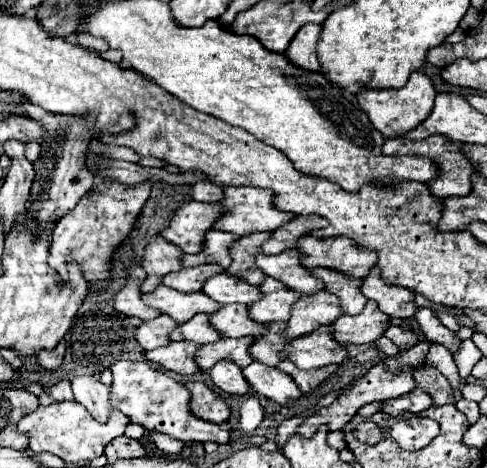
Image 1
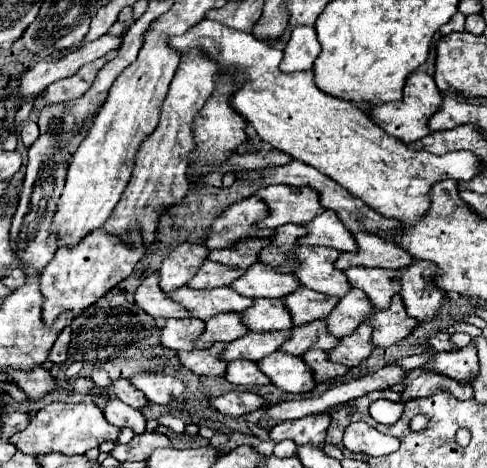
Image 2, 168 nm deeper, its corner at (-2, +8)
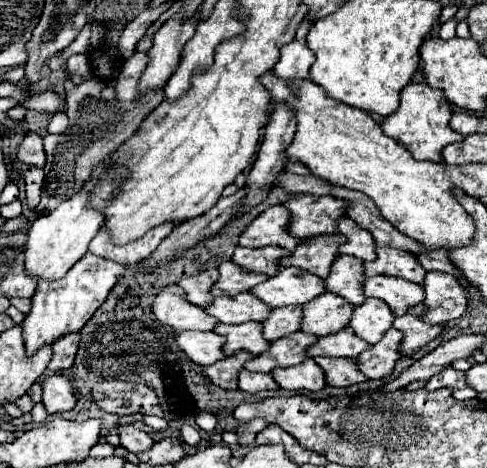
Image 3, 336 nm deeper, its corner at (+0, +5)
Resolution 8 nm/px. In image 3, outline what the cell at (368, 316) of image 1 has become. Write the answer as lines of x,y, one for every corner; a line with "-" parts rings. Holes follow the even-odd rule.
411,313
397,317
395,323
393,323
393,327
405,333
405,339
401,343
401,351
405,355
417,353
421,347
425,347
427,343
431,343
435,337
439,337
443,333
443,329
445,329
445,325
425,323
423,319
419,319
419,317
411,315

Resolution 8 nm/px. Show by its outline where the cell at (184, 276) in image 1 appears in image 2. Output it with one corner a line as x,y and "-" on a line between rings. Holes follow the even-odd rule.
205,260
203,266
197,270
197,274
187,282
189,288
217,288
217,286
227,286
239,276
243,276
245,270
241,268
229,268
219,262

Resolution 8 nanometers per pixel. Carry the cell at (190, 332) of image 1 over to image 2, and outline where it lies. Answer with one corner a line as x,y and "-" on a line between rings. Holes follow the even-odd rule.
219,312
205,322
205,330
195,340
195,346
209,348
209,346
213,346
213,342
237,340
237,336
241,336
241,332
247,332
247,328
241,324
241,320
237,320
237,314

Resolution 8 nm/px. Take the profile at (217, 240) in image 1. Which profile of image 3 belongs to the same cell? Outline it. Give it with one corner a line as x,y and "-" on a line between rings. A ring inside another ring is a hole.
237,247
233,255
233,263
237,263
245,271
267,273
269,277
273,277
277,275
275,271
279,271
279,259
287,255
291,253
281,247
259,247
259,249

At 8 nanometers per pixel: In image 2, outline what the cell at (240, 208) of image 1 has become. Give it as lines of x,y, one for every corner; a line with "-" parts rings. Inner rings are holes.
267,186
253,194
255,198
263,200
267,204
267,216
257,220
259,228
277,228
281,224
307,224
317,216
321,210
325,210
319,204
319,194
313,188
301,186

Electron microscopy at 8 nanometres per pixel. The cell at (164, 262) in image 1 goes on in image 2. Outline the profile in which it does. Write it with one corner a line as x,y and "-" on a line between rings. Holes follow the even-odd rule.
193,242
177,244
159,268
161,290
171,292
175,288
185,286
197,274
197,268
203,264
207,254
209,250
201,244
193,244

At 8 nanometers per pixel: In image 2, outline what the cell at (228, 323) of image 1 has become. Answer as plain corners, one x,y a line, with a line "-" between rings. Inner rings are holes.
255,298
253,306
239,314
241,314
241,322
253,332
289,330
293,326
289,312
285,312
285,306
281,306
279,300

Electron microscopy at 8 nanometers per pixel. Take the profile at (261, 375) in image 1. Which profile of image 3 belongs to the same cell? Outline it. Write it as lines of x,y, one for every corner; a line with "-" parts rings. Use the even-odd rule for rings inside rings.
307,359
299,367
275,369
273,377
281,385
281,389
287,389
287,391
317,393
317,391
321,391
325,387
325,373
313,359

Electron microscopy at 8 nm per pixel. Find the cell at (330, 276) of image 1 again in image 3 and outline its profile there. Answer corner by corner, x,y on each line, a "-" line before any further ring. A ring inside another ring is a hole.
387,275
365,279
365,295
385,301
395,315
405,315
407,309
425,301
425,291
421,285

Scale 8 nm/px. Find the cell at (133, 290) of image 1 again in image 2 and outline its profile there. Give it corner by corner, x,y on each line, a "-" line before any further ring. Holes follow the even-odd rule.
157,274
147,276
143,284
135,290
135,304
153,318
187,318
189,316
189,312
185,312
181,304
169,300
165,292
161,292

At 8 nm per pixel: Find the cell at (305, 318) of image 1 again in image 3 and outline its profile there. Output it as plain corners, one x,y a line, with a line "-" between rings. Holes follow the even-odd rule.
367,299
367,303
355,307
349,325
367,343
377,343
381,341
385,331
391,329
393,321
395,321
395,315
387,307
387,303
379,299

